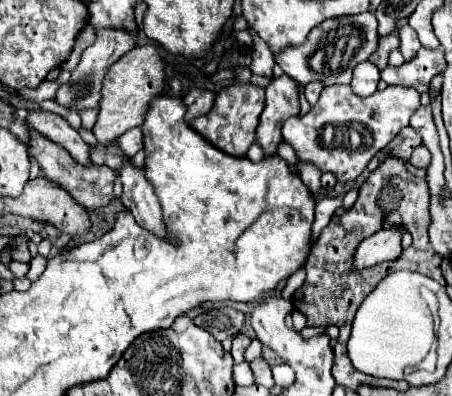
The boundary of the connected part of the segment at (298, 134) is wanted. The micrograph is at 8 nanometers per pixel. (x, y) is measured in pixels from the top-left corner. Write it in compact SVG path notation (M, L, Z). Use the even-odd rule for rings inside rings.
M325 86L321 98L305 116L291 116L283 124L283 138L295 148L297 156L305 162L313 162L321 172L333 172L339 182L353 182L369 164L369 160L409 124L411 114L421 106L419 92L403 86L387 86L375 94L361 98L351 86ZM341 132L341 138L337 134ZM355 134L361 136L359 146L353 150Z

